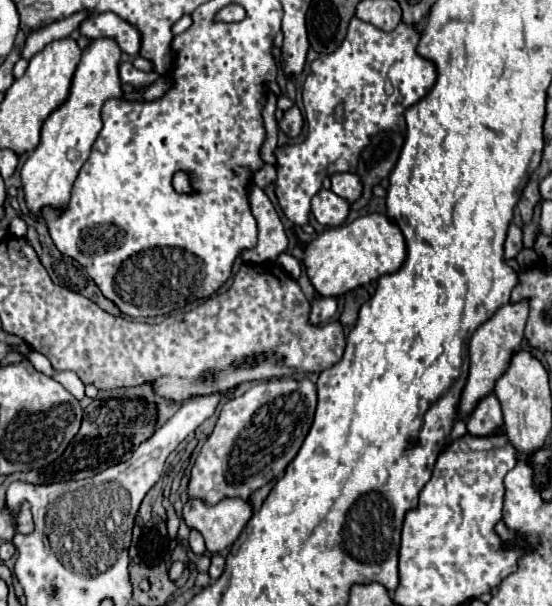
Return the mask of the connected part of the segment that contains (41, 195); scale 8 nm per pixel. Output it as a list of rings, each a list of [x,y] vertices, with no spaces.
[[[96,38],[82,50],[82,60],[74,72],[68,98],[44,120],[40,144],[28,154],[22,166],[22,186],[26,194],[26,204],[36,220],[42,220],[42,206],[62,208],[70,200],[72,184],[90,156],[90,148],[102,130],[100,108],[110,98],[122,96],[122,84],[118,78],[122,50],[114,38]]]

